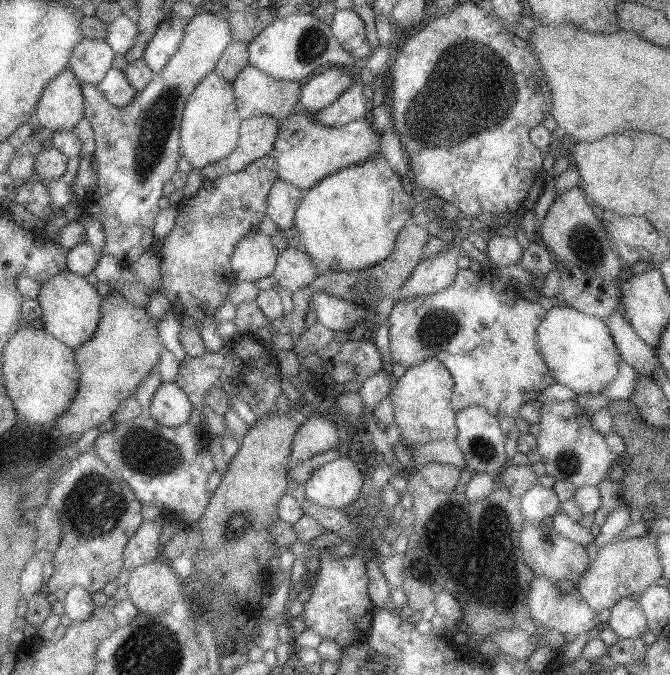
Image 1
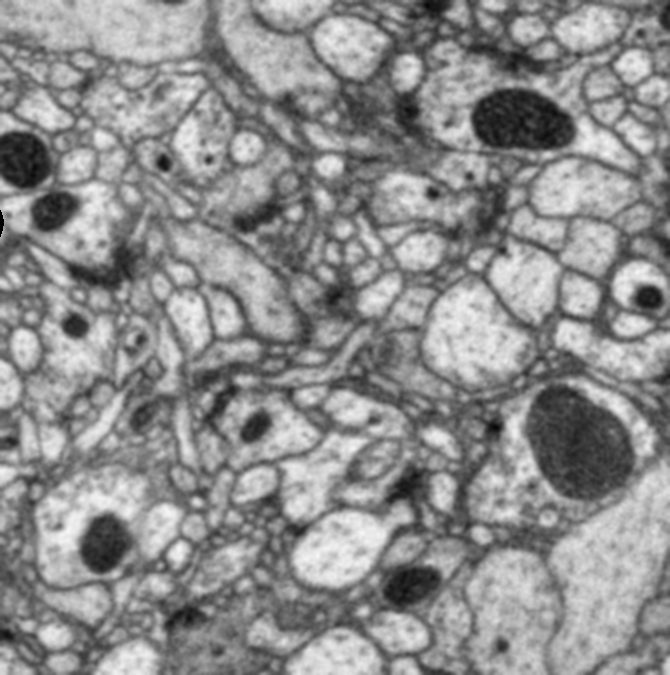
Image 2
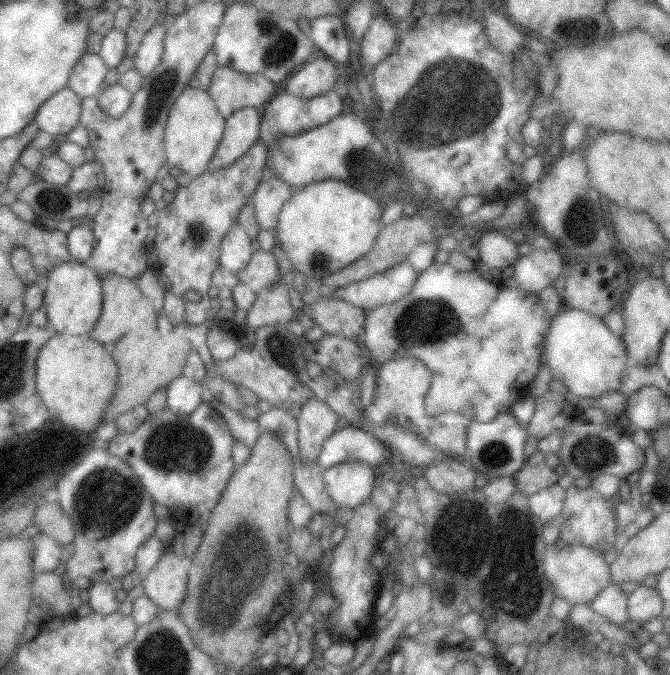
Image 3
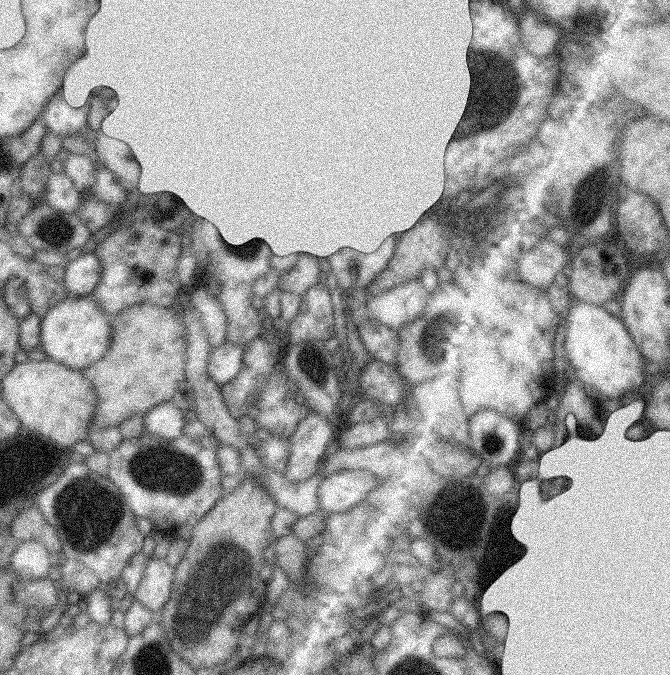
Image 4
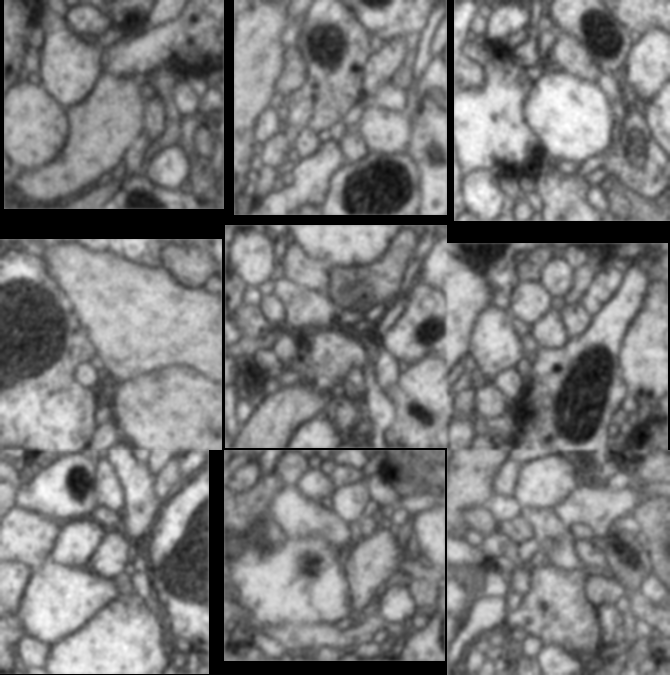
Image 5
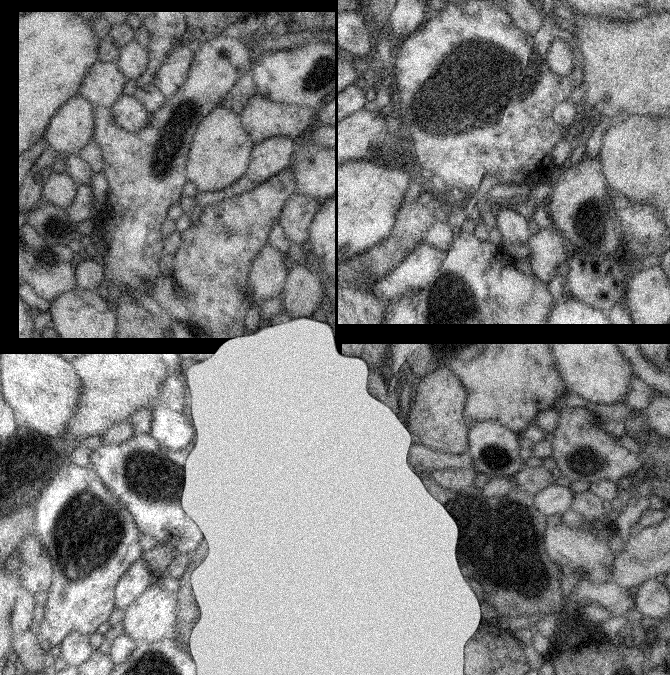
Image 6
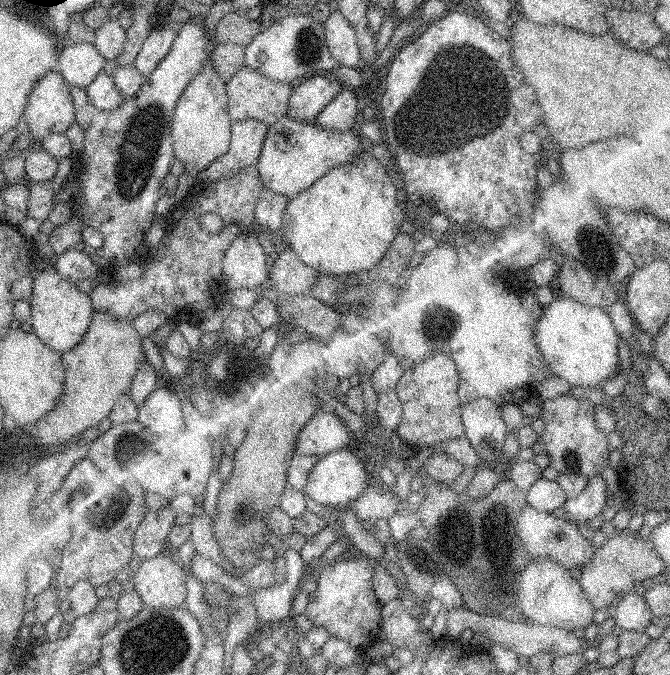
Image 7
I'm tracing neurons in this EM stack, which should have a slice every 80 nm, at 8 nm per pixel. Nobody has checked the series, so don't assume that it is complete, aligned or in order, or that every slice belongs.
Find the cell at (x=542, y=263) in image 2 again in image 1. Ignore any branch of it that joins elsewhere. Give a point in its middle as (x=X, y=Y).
(x=306, y=152)

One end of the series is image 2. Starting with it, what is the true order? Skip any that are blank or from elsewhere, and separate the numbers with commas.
2, 5, 7, 1, 6, 3, 4

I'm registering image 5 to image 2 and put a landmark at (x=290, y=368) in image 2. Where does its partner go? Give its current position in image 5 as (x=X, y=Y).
(x=362, y=380)

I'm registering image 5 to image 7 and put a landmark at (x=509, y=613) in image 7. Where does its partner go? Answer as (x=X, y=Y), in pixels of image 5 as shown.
(x=277, y=604)

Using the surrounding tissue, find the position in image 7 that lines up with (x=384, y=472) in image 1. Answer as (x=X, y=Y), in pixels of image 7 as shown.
(x=391, y=467)

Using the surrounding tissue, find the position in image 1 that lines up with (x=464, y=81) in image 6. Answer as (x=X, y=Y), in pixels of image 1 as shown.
(x=458, y=84)

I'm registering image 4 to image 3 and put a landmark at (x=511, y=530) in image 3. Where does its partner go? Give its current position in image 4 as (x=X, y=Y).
(x=502, y=526)

